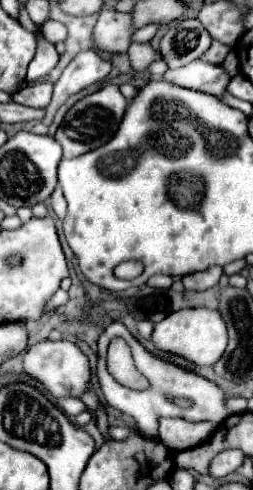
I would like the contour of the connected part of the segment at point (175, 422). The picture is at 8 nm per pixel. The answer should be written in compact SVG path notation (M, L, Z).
M164 418L164 428L160 420L158 440L162 440L162 444L166 444L170 450L182 452L194 448L196 444L204 444L204 440L208 440L216 426L218 424L212 422L188 422L182 418Z

